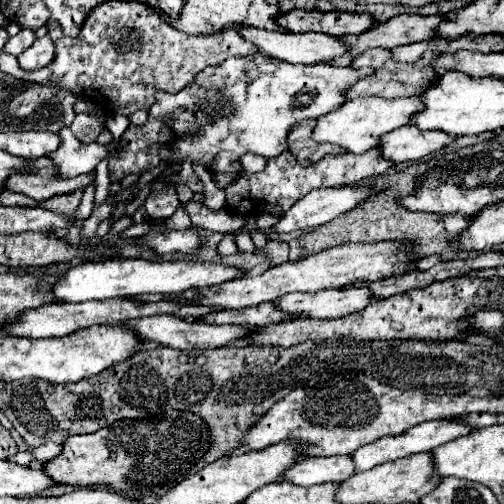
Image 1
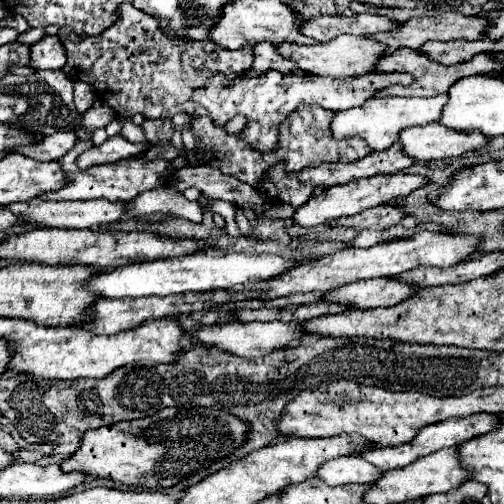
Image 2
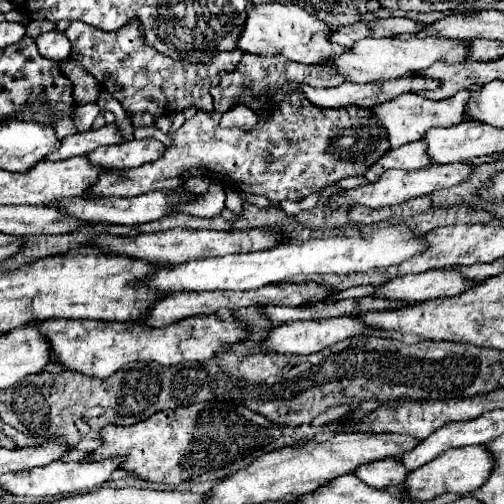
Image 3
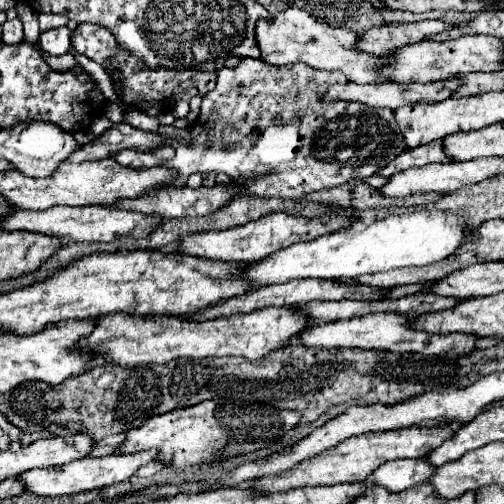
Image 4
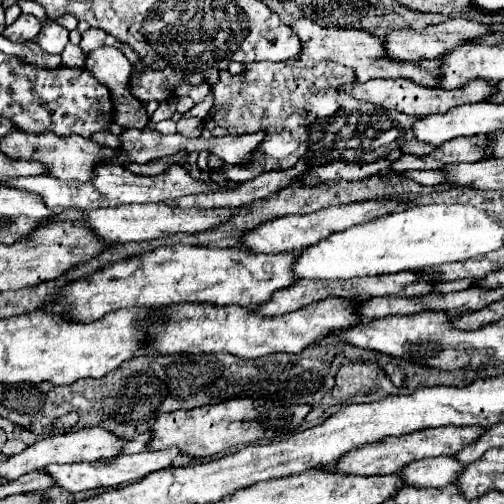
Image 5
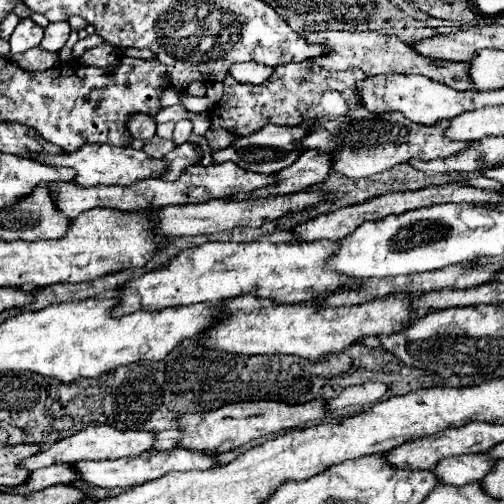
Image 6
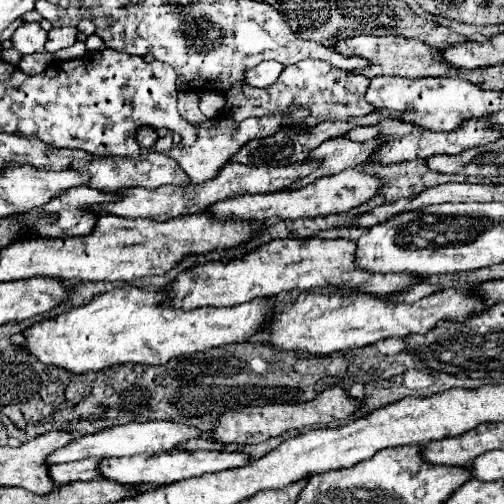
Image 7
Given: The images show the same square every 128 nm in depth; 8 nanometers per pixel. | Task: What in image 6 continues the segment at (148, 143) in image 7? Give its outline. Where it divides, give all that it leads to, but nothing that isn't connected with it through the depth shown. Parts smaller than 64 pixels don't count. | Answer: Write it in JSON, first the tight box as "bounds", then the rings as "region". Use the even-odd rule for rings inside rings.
{"bounds":[128,114,156,140],"region":[[[136,114],[130,118],[128,122],[128,130],[134,138],[140,138],[140,140],[150,140],[154,136],[152,132],[152,124],[156,124],[150,116],[144,116],[144,114]]]}

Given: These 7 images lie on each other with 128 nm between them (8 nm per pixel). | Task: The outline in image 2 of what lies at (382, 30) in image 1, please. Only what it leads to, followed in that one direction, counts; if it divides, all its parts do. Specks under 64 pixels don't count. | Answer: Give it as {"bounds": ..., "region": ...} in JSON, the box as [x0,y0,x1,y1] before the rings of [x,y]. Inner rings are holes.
{"bounds":[384,12,492,52],"region":[[[444,12],[434,18],[412,18],[384,38],[386,52],[398,48],[418,50],[430,40],[484,40],[486,28],[492,26],[488,18],[464,16],[460,12]]]}

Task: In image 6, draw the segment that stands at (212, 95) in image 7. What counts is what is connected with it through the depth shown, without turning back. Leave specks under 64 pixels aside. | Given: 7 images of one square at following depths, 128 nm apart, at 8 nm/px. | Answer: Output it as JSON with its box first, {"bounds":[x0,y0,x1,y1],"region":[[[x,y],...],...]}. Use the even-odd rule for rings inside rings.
{"bounds":[182,94,216,112],"region":[[[182,94],[182,102],[190,112],[210,112],[214,108],[216,102],[212,102],[210,98],[194,98],[190,94]]]}

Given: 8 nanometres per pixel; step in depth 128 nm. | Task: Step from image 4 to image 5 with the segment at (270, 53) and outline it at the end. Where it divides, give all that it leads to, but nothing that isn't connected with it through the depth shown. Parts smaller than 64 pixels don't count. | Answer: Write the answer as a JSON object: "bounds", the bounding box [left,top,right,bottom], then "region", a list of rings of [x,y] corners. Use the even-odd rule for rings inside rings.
{"bounds":[292,20,440,86],"region":[[[298,20],[294,22],[292,30],[298,34],[300,42],[302,42],[302,52],[296,56],[298,60],[298,66],[300,68],[312,68],[316,66],[318,62],[338,62],[342,66],[350,66],[354,68],[356,76],[358,76],[358,82],[368,82],[368,80],[374,80],[374,78],[400,78],[400,76],[406,76],[406,78],[412,78],[414,82],[418,84],[424,84],[424,86],[440,86],[440,76],[438,76],[438,70],[440,70],[440,60],[432,60],[432,70],[426,68],[424,62],[406,62],[406,60],[396,60],[396,58],[390,58],[386,54],[386,48],[384,48],[384,42],[366,32],[366,30],[338,30],[338,28],[322,28],[310,20]]]}

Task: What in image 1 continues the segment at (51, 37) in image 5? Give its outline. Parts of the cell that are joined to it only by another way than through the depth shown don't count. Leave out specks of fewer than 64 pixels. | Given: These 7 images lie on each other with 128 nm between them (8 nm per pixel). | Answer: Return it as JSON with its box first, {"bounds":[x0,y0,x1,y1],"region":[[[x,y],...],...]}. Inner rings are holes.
{"bounds":[18,36,56,70],"region":[[[44,36],[44,38],[38,38],[28,50],[24,50],[18,56],[18,62],[24,70],[38,70],[48,66],[54,60],[54,56],[56,56],[56,48],[52,44],[52,38]]]}

